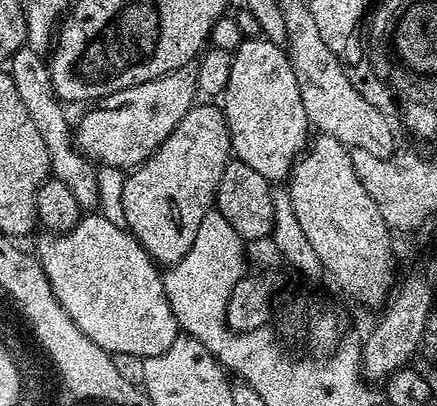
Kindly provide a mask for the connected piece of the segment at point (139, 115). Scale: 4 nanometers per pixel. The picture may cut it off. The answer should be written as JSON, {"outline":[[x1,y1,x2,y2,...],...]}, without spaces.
{"outline":[[192,60,188,61,183,67,179,67,175,71,171,71,167,75,163,75,159,79,151,79,147,83,139,83,138,85,133,85,130,88,125,88,121,92,112,93,109,97,104,98,103,104,94,106,93,109,87,112,81,119,80,123,76,124,75,127,75,140,78,145,78,149,81,150,84,155,89,157,90,160,94,162,103,164,108,168,120,168,120,169,133,169,138,165,142,165,146,161,147,158,159,146,163,143,163,139,167,139,167,135,171,135,171,131,175,131,175,127,179,123,179,119,183,119,183,115,187,115,187,111,192,109,195,102,198,100,199,94,197,91,197,61]]}

